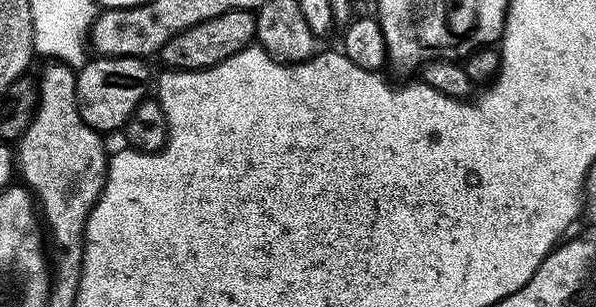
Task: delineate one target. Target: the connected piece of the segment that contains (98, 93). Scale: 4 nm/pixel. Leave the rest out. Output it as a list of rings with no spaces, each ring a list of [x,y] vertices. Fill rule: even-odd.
[[[98,57],[86,60],[77,73],[77,106],[83,123],[102,135],[112,129],[124,130],[127,119],[135,107],[145,100],[151,89],[149,69],[139,57]]]

